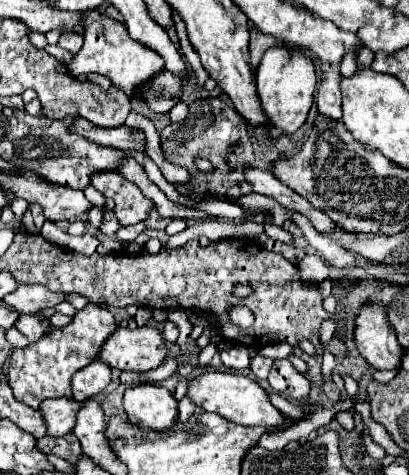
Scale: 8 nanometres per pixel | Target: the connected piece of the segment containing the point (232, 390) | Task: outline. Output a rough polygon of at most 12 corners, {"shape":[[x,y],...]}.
{"shape":[[202,372],[188,396],[242,426],[282,426],[266,390],[242,374]]}

